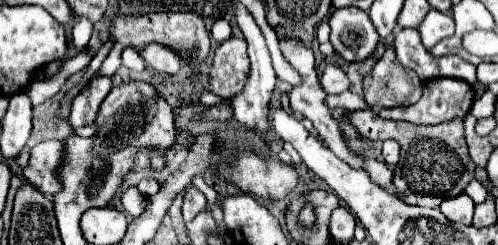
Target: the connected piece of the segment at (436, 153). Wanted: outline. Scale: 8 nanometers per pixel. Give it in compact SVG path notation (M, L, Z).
M372 109L348 111L346 119L354 123L354 129L362 135L362 139L370 139L372 143L380 139L394 139L400 143L402 151L394 169L394 187L404 203L436 209L444 199L464 193L464 187L474 179L476 167L468 155L462 119L452 119L442 125L410 125L402 121L386 121Z

